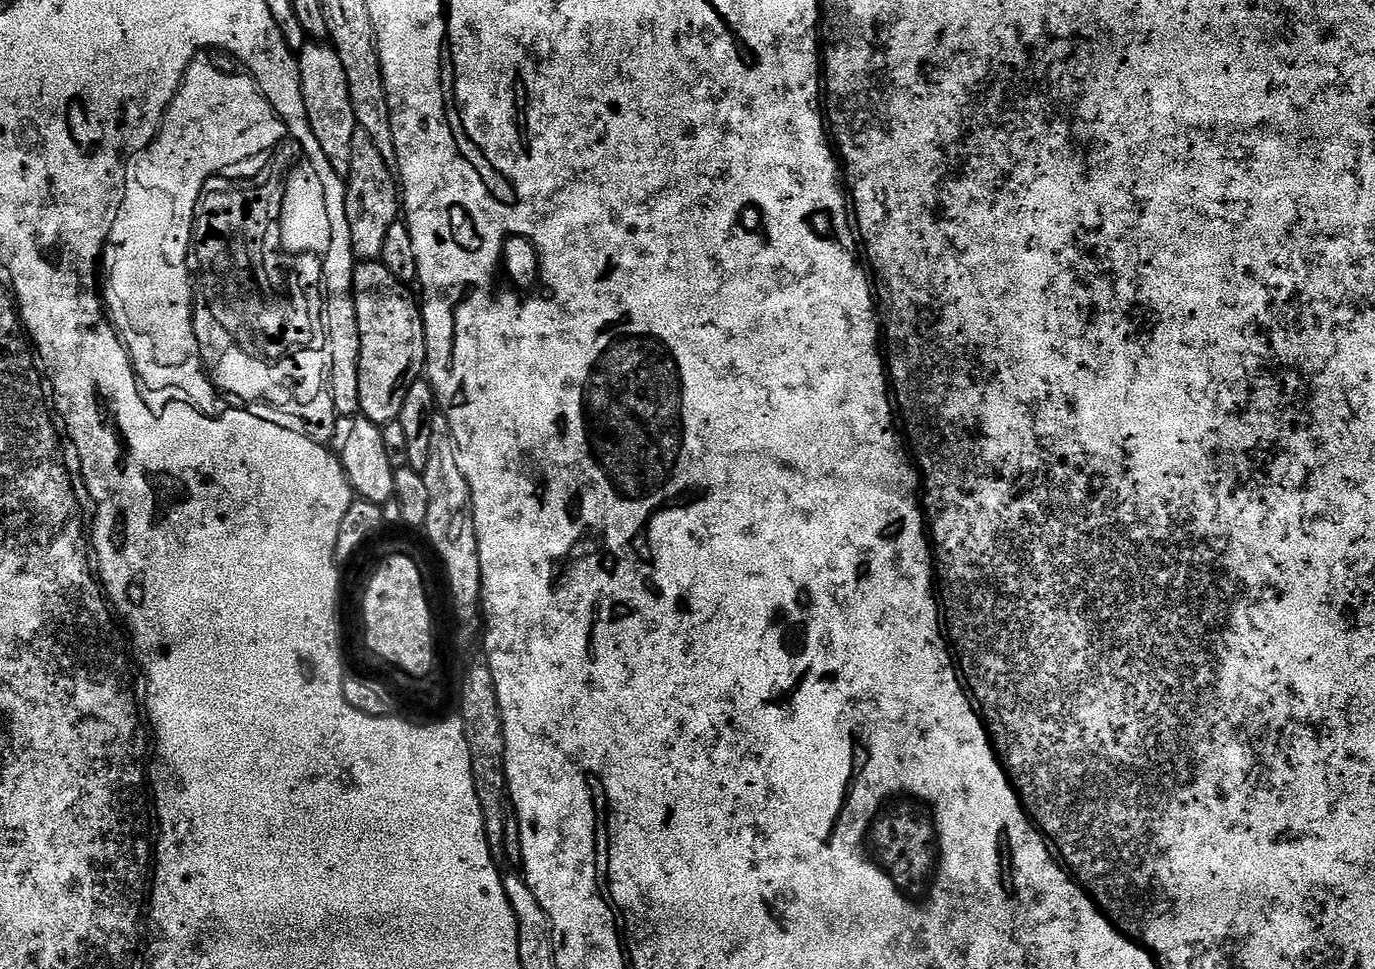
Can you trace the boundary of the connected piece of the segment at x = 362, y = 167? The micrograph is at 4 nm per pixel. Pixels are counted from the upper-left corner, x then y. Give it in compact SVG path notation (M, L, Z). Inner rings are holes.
M359 127L354 134L350 174L346 183L346 219L350 222L352 255L360 262L379 260L382 246L386 242L386 233L389 232L390 226L398 222L401 215L402 192L398 187L393 165L384 160L382 154L378 154L378 146L374 146L370 134L366 134L366 130Z

